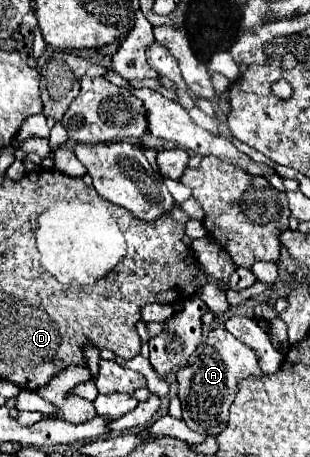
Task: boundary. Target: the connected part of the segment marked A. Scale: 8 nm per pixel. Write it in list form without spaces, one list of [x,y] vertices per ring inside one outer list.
[[[224,327],[212,329],[206,335],[206,343],[204,343],[200,359],[196,359],[192,365],[182,367],[176,373],[184,423],[192,431],[198,431],[204,435],[218,435],[220,431],[224,431],[228,423],[228,407],[232,405],[236,397],[238,383],[246,377],[260,377],[260,375],[262,371],[256,363],[256,353],[250,347],[240,343]]]

